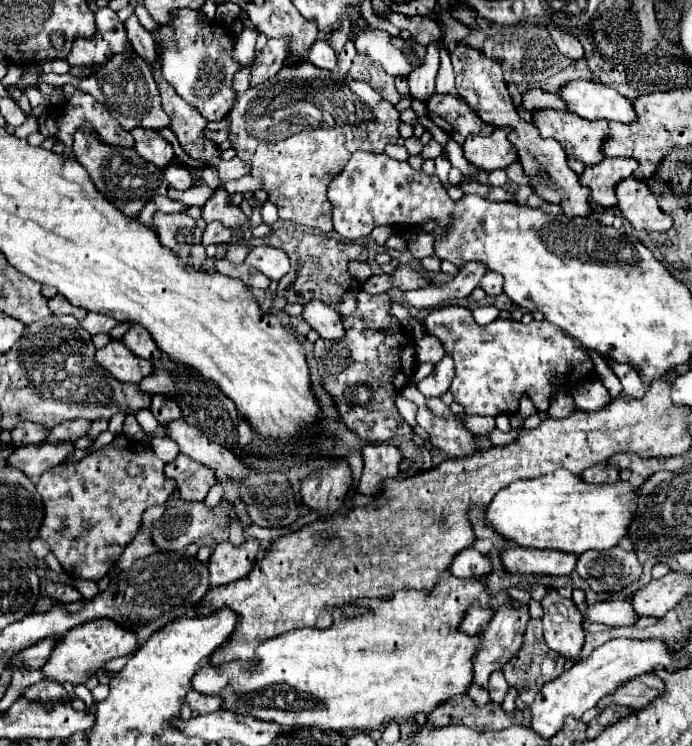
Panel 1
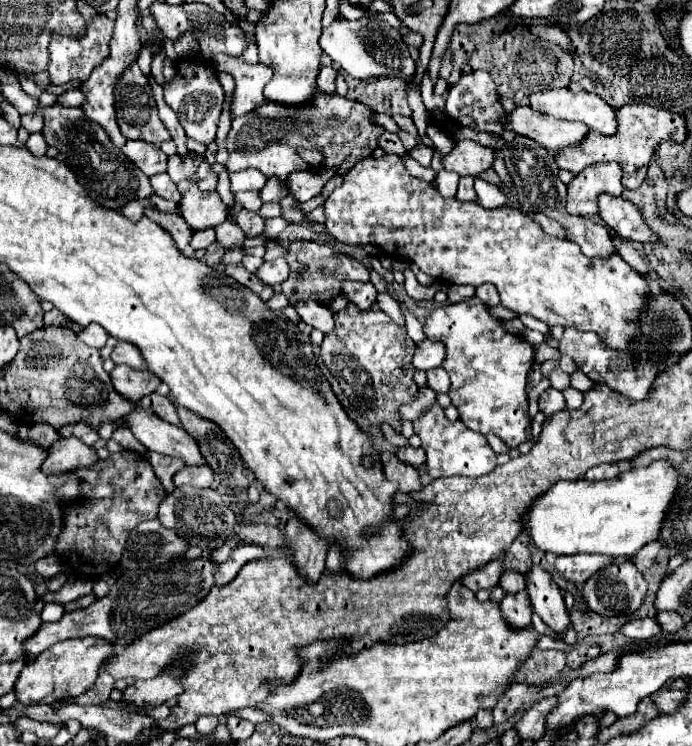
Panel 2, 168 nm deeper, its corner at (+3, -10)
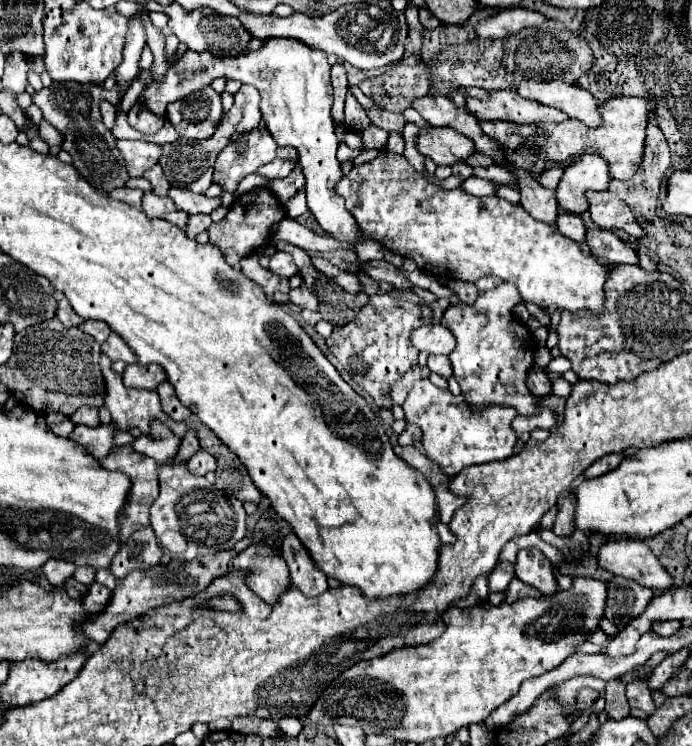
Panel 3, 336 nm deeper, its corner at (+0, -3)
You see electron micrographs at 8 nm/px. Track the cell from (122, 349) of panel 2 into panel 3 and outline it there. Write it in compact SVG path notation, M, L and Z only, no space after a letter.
M110 334L106 338L106 342L102 344L102 352L110 358L110 360L124 360L126 364L136 362L136 354L124 344L124 340L118 334Z

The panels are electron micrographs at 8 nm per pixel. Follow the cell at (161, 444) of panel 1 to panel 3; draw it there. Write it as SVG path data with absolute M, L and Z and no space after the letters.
M186 430L186 436L182 438L182 444L180 444L180 450L178 450L178 456L174 462L186 462L190 456L194 456L196 452L200 450L200 444L198 444L198 436L194 430Z

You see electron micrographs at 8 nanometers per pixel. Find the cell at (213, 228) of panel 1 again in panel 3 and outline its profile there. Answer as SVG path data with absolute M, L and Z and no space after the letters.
M194 214L194 216L188 216L188 224L184 228L184 232L190 236L190 238L196 238L202 230L206 230L208 226L212 224L210 216L206 214Z

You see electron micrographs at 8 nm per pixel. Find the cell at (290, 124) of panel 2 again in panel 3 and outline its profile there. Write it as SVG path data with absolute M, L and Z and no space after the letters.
M258 128L254 132L246 132L246 134L240 134L236 138L232 138L234 142L230 142L220 154L218 154L218 160L216 160L216 166L214 166L214 182L220 184L224 190L235 193L238 184L242 178L246 178L248 174L256 172L260 166L276 160L276 158L282 158L282 160L292 160L296 162L298 160L298 152L290 146L286 148L280 148L274 138L270 136L270 132L266 132L266 128Z

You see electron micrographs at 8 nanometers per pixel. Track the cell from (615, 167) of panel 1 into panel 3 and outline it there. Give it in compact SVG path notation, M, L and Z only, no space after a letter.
M584 154L564 168L556 188L558 206L570 214L584 214L588 210L586 190L606 190L610 182L608 164L596 154Z

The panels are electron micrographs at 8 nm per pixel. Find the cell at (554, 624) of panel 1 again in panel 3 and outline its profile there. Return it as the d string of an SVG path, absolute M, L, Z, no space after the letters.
M538 548L520 550L514 568L516 568L516 578L518 580L538 588L544 596L550 596L558 590L552 564Z

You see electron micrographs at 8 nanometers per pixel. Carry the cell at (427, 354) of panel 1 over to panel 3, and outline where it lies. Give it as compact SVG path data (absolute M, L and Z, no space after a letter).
M426 324L412 332L412 344L428 354L450 354L456 346L456 338L442 324Z

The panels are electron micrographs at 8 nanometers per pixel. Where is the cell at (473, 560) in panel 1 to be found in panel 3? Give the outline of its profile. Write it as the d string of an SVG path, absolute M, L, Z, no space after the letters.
M500 562L494 572L490 572L488 582L490 582L490 590L492 592L504 592L508 588L508 584L514 578L514 564L510 562Z

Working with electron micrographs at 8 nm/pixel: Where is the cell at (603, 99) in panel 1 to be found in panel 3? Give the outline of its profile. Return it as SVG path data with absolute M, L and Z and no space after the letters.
M526 80L518 84L516 90L520 96L546 104L560 112L566 112L568 118L580 120L586 126L602 124L602 116L598 114L596 98L580 86L572 86L562 80L550 80L550 82Z

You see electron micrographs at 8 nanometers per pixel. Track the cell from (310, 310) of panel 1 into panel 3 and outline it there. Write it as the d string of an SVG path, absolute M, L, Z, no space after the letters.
M304 286L290 290L290 300L294 304L298 304L300 308L308 308L308 310L318 310L318 300L314 298L312 292L308 292Z

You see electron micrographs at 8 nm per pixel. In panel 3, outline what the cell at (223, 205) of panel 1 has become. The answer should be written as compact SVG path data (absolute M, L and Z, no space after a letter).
M170 190L170 196L176 202L176 208L184 210L186 214L210 214L214 208L220 206L220 198L208 198L204 194L186 190Z

